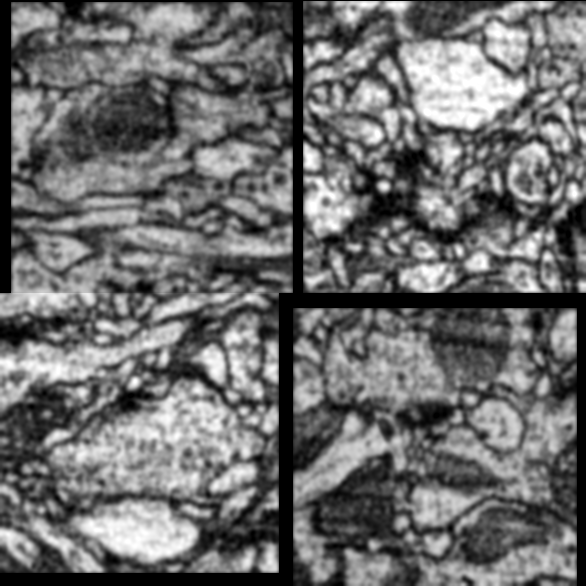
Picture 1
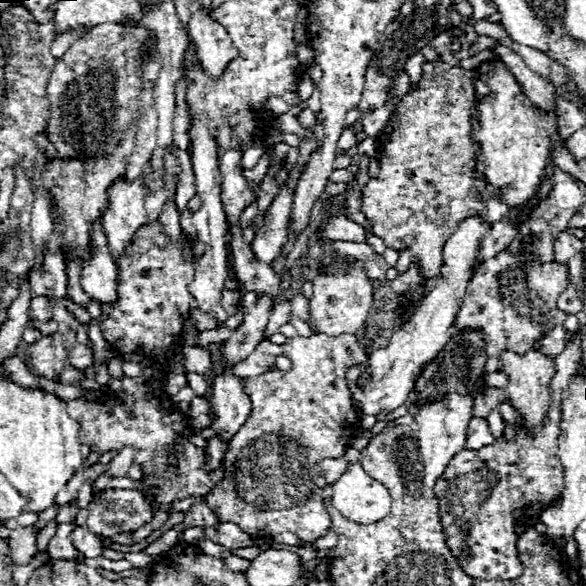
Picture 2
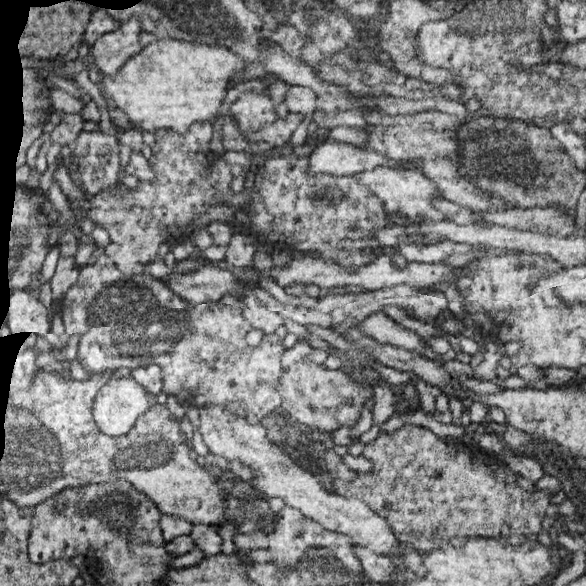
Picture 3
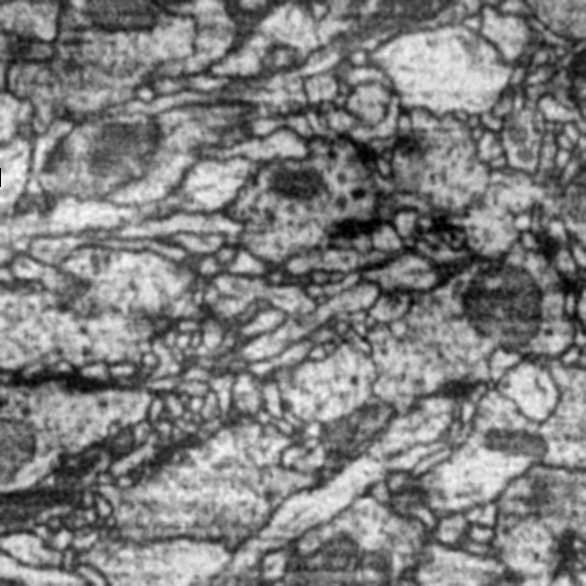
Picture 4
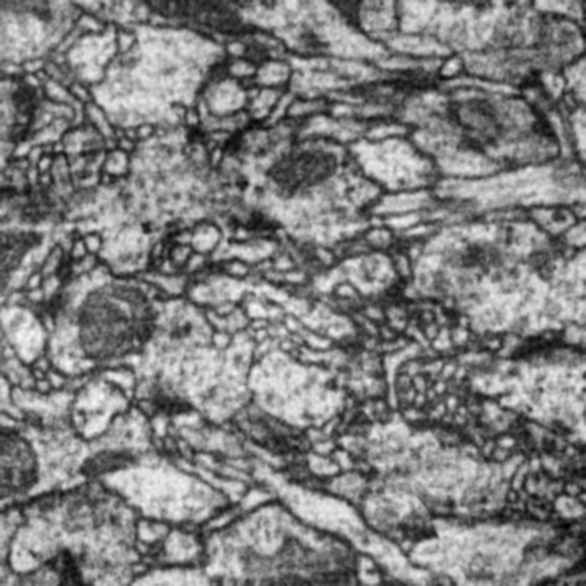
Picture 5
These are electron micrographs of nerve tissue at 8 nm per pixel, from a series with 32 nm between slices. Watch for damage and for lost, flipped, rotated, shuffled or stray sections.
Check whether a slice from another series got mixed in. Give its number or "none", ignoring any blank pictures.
none

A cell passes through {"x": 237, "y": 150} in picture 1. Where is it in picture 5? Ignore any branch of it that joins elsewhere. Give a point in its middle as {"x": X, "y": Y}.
{"x": 395, "y": 163}

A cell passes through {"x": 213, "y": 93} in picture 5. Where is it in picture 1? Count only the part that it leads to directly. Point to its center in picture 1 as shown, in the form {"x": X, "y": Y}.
{"x": 371, "y": 94}

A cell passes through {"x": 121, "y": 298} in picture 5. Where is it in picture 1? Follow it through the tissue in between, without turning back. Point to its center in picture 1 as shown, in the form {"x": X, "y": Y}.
{"x": 415, "y": 366}

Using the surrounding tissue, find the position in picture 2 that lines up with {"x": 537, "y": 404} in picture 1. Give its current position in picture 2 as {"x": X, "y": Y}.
{"x": 340, "y": 538}

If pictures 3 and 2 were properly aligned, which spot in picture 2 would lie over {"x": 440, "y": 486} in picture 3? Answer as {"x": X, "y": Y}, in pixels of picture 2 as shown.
{"x": 422, "y": 171}

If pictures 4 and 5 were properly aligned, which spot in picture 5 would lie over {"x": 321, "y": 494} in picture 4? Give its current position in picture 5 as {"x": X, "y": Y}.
{"x": 310, "y": 498}

